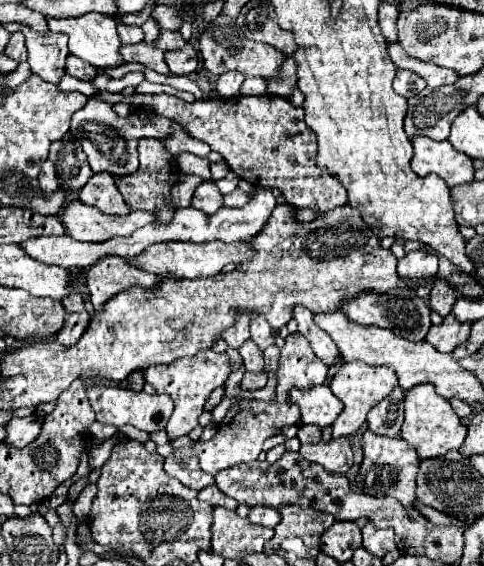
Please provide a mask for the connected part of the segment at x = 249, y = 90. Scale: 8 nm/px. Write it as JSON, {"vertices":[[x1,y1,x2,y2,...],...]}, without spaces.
{"vertices":[[248,76,246,80,244,80,244,84,242,84,242,88,240,88,240,94,244,94,244,96,262,96,262,94,266,94,266,80,264,78,252,78,252,76]]}

